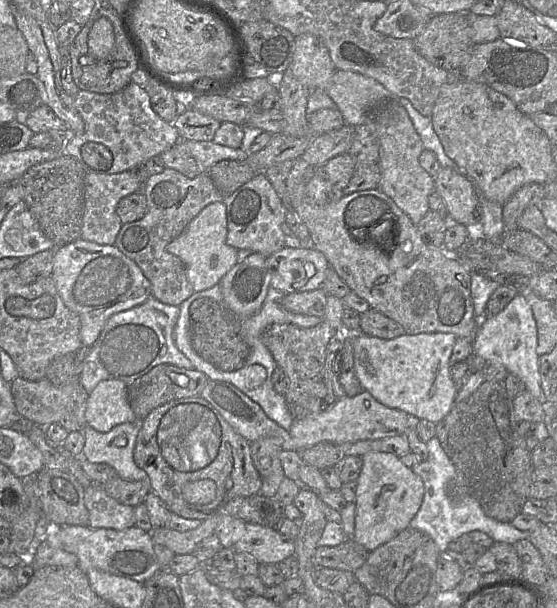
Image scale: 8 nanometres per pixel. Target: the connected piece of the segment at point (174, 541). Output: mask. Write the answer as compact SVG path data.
M221 509L192 530L180 532L169 527L154 528L151 537L154 544L161 544L178 554L192 554L195 547L206 537L214 534L215 528L220 522Z

